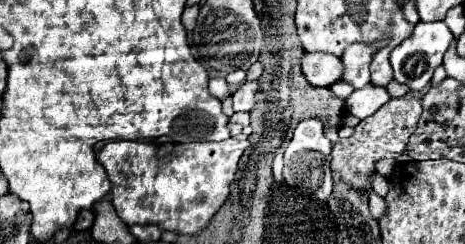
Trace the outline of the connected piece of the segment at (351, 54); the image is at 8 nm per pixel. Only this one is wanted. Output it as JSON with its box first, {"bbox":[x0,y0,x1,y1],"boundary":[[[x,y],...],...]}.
{"bbox":[341,45,371,89],"boundary":[[[359,45],[349,47],[343,55],[341,61],[345,65],[345,73],[343,73],[343,81],[351,83],[355,89],[365,87],[367,83],[371,83],[369,79],[369,63],[371,63],[371,55],[359,55]]]}

